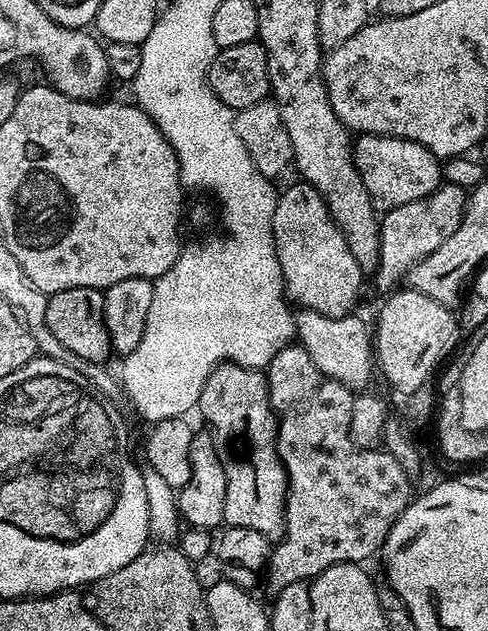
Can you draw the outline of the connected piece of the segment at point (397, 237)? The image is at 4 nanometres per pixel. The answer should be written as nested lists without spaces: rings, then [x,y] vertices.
[[[446,182],[439,186],[436,192],[424,196],[424,200],[412,200],[412,204],[400,204],[400,208],[385,211],[380,218],[382,223],[380,228],[380,260],[372,275],[375,288],[386,290],[385,292],[393,291],[401,283],[398,281],[401,278],[403,281],[418,261],[428,257],[432,252],[436,252],[436,248],[440,248],[440,244],[444,244],[444,240],[448,240],[448,236],[452,236],[452,232],[456,232],[456,228],[460,228],[460,220],[466,211],[467,197],[467,191],[463,187]]]

